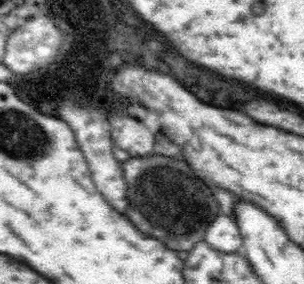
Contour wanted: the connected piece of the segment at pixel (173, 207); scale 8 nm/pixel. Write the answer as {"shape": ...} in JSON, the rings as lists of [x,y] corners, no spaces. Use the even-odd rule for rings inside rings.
{"shape":[[[153,154],[151,158],[130,158],[122,162],[129,205],[146,219],[144,223],[136,223],[136,227],[160,239],[176,253],[189,252],[197,242],[203,241],[208,225],[218,217],[218,203],[212,191],[210,195],[204,193],[204,183],[184,161],[184,157],[174,160]]]}

